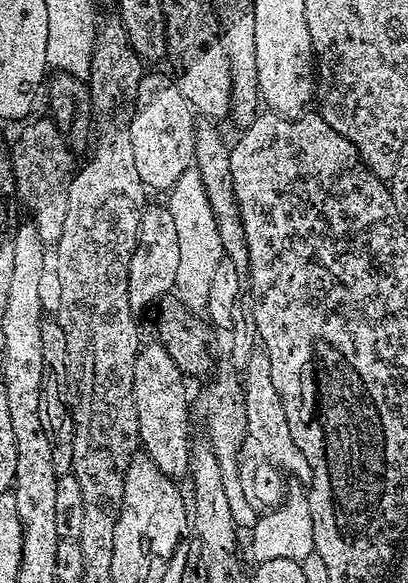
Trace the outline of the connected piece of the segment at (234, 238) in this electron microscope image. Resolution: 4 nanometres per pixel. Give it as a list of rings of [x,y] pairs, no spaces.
[[[210,124],[197,125],[195,130],[195,154],[193,156],[194,167],[199,171],[204,184],[210,208],[220,234],[225,259],[234,266],[237,274],[245,275],[248,271],[249,248],[246,246],[245,230],[242,226],[240,207],[234,194],[233,179],[230,177],[229,154],[227,143],[224,144],[217,130]]]

